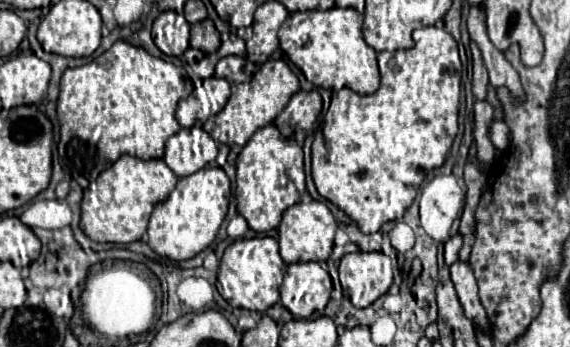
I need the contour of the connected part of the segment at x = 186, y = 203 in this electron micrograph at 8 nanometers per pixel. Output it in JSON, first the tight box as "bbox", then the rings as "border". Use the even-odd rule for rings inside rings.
{"bbox":[149,166,231,260],"border":[[[207,166],[199,172],[179,178],[175,190],[165,202],[159,202],[149,218],[149,248],[169,260],[189,260],[205,250],[217,236],[217,230],[227,216],[231,182],[219,166]]]}

